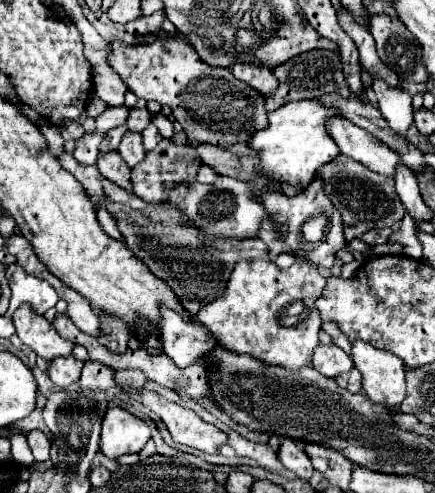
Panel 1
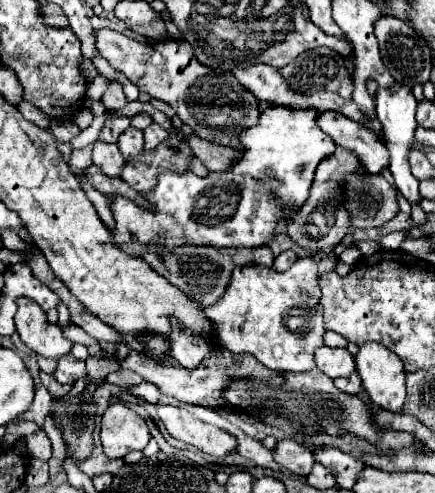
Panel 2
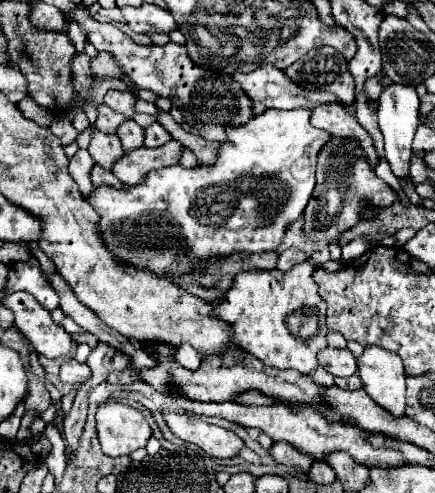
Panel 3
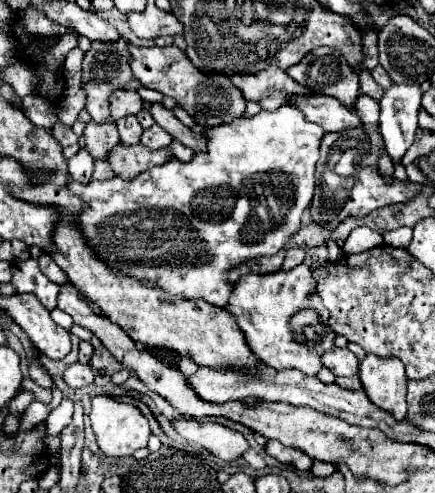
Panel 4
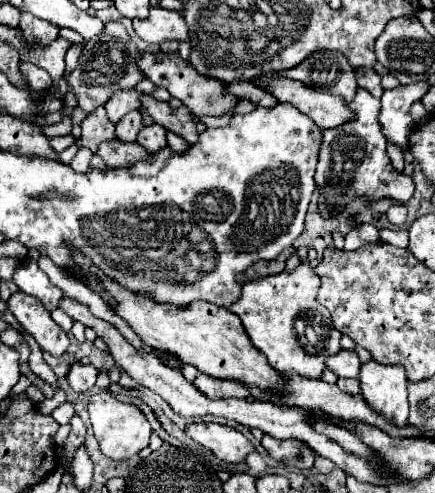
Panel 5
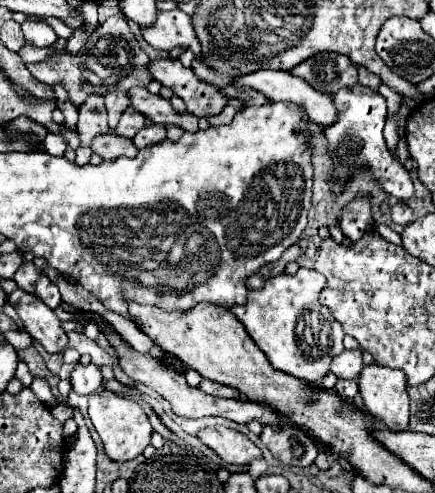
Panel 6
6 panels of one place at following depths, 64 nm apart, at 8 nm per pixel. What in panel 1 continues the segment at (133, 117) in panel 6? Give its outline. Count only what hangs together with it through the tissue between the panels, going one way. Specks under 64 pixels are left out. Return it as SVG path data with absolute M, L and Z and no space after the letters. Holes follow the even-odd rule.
M126 132L124 138L122 138L122 144L120 144L120 150L118 152L124 158L124 162L130 168L134 168L146 156L146 150L142 146L142 136L136 134L136 132Z

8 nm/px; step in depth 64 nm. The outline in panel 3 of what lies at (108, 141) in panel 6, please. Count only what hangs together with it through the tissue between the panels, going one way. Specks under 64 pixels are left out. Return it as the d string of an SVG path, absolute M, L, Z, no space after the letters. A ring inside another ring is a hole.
M168 140L168 144L160 146L160 148L138 148L132 150L128 154L124 154L116 164L114 164L114 174L124 182L124 184L140 184L140 180L144 180L144 176L156 168L162 166L172 166L180 162L184 146L178 140Z

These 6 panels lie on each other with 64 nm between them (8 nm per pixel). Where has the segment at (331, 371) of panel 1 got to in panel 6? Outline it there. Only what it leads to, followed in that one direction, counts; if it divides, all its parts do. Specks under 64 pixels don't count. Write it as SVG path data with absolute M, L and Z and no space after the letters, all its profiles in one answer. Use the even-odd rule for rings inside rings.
M344 350L340 356L336 356L330 364L330 370L338 378L358 378L362 370L362 352L360 350Z

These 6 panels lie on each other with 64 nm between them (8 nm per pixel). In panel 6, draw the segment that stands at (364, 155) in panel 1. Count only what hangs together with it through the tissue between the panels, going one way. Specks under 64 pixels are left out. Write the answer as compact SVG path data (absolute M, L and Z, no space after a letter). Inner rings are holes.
M258 70L254 74L242 76L234 82L236 86L250 86L262 92L272 102L288 100L302 106L308 118L322 126L332 126L336 122L336 106L332 96L322 94L308 86L308 82L280 70Z

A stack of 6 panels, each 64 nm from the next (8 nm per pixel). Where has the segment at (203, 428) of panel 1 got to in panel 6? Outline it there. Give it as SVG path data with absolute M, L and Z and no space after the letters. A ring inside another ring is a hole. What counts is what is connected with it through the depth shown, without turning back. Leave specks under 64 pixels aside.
M200 428L196 432L198 440L212 448L222 462L228 464L250 464L250 460L260 458L262 452L250 442L250 438L232 428Z

